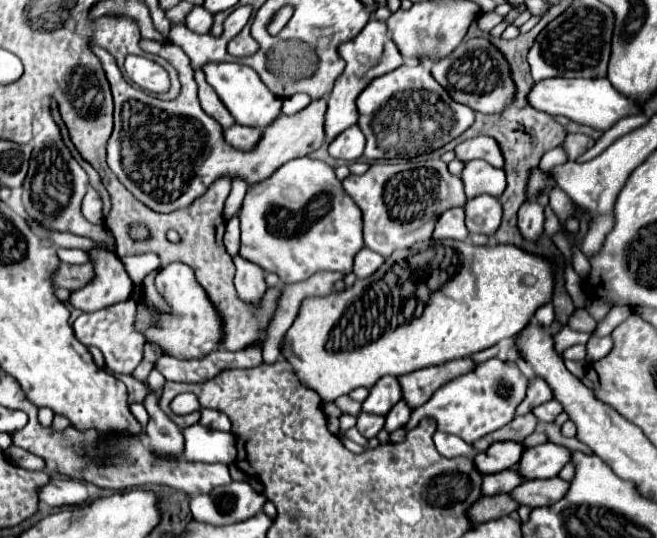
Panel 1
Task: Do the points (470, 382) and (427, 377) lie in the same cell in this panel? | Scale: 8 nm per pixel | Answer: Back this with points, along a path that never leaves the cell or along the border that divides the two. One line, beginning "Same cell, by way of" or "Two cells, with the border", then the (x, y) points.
Two cells, with the border (411, 409), (425, 404), (438, 388), (441, 388), (446, 382), (473, 370), (475, 364)

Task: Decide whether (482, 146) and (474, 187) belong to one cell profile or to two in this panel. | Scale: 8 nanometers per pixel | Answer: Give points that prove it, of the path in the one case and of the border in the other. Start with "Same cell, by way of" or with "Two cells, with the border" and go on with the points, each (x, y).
Two cells, with the border (466, 163), (471, 162), (475, 159), (482, 159), (488, 162), (488, 164), (491, 164), (492, 166), (503, 169)

